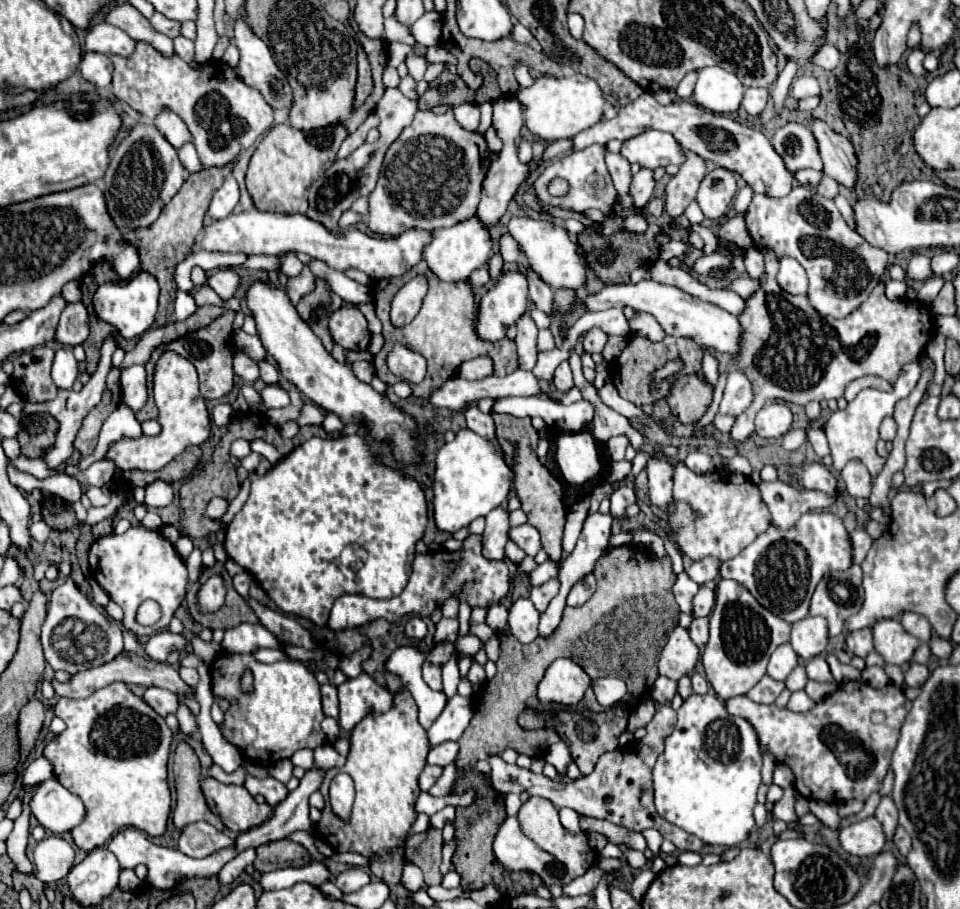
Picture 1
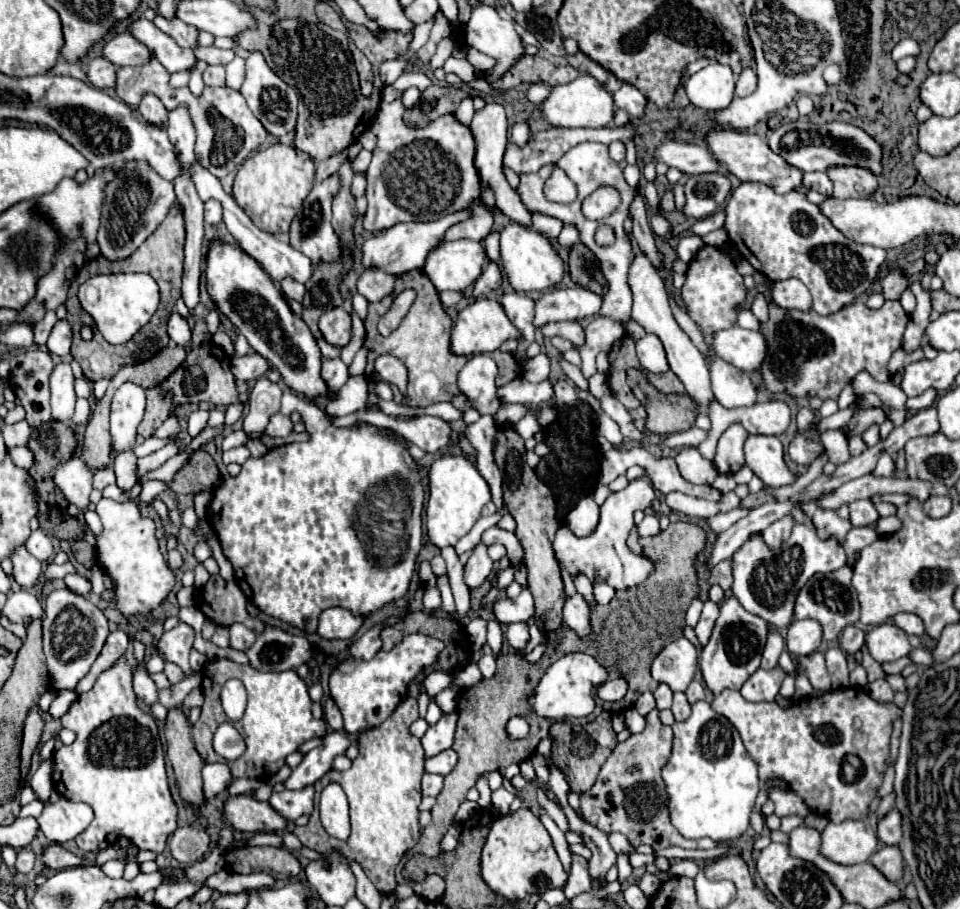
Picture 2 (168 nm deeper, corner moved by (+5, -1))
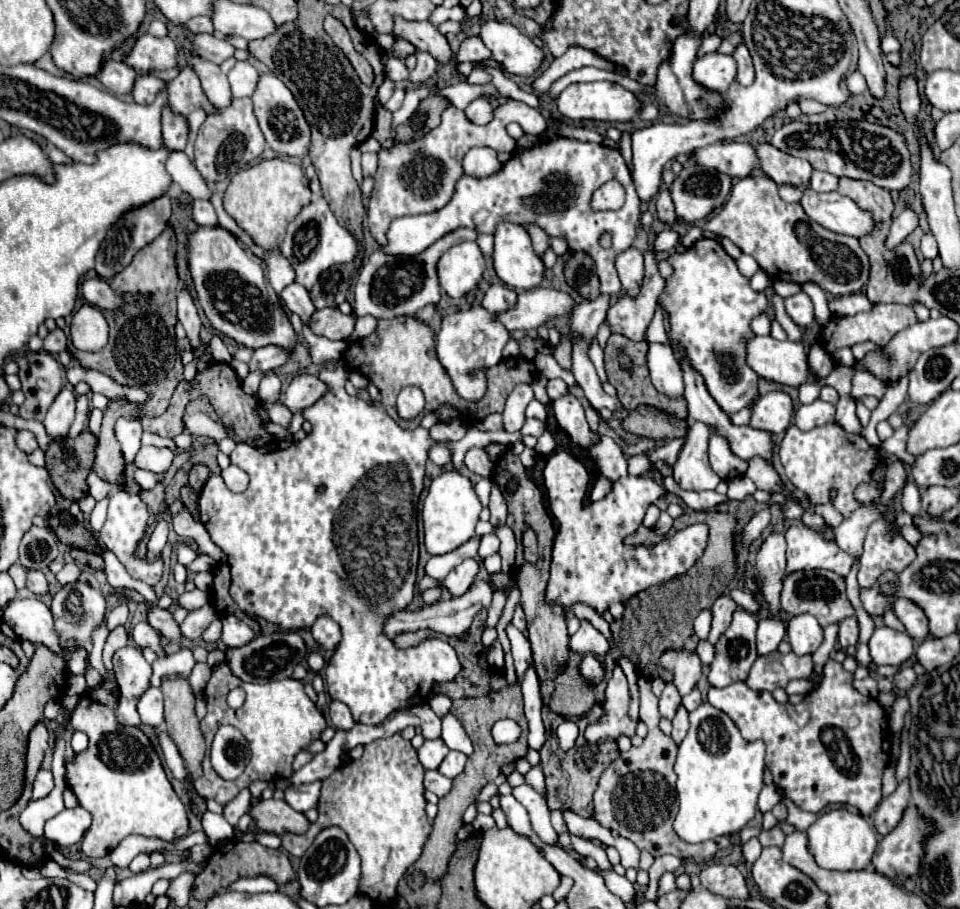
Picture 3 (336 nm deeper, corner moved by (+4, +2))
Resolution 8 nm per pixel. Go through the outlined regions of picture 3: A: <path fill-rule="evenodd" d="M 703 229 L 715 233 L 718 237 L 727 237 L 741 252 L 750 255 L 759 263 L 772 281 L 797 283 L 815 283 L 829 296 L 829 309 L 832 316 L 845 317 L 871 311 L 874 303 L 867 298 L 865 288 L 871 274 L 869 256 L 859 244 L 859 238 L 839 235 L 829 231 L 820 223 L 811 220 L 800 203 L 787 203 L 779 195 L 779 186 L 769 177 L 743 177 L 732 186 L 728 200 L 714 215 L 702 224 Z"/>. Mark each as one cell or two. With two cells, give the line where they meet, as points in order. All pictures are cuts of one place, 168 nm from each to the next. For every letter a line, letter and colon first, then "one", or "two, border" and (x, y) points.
A: two, border (864, 291), (846, 294), (829, 298)

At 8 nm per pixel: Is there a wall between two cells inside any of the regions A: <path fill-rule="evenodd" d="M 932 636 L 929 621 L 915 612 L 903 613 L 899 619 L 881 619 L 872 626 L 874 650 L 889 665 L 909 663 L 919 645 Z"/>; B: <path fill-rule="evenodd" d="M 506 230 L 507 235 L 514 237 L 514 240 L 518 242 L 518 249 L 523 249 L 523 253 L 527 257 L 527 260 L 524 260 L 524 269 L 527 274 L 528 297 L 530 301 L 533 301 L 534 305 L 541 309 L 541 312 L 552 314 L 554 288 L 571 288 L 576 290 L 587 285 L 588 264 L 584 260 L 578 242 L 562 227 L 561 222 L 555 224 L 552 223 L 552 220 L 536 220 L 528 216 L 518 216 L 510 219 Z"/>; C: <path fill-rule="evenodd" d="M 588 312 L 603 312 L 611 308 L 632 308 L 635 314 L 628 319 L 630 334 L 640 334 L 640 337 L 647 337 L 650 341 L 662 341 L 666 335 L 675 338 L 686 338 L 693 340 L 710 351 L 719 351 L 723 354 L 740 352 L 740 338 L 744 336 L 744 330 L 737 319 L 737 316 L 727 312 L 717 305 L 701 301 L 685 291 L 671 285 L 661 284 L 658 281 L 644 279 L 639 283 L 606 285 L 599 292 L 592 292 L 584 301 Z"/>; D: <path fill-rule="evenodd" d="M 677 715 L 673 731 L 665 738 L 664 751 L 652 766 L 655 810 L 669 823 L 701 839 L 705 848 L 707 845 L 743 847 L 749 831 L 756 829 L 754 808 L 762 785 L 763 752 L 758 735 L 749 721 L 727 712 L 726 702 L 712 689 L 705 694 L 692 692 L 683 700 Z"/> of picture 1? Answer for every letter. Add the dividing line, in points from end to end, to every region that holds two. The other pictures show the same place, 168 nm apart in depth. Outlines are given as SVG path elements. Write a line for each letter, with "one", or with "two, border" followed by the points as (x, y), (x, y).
A: two, border (899, 619), (900, 624), (921, 642)
B: two, border (525, 263), (546, 283), (554, 287)
C: two, border (635, 311), (637, 309), (650, 312), (666, 334)
D: one

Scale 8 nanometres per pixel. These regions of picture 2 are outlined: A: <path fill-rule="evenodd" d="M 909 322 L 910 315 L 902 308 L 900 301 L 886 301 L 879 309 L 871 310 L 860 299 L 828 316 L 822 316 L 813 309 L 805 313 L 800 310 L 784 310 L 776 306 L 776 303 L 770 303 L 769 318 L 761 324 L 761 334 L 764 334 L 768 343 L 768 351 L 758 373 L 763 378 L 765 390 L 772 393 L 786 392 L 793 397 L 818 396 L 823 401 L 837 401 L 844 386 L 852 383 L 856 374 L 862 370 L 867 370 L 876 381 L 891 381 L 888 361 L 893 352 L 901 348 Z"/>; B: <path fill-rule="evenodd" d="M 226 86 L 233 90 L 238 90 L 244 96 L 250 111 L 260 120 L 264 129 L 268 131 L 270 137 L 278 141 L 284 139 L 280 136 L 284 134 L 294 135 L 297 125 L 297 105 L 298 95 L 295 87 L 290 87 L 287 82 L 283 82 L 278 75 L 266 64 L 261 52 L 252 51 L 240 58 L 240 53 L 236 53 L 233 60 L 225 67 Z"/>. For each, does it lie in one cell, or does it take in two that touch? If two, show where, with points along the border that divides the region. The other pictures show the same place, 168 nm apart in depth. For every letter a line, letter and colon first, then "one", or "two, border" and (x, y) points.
A: one
B: two, border (246, 56), (244, 59), (244, 78), (239, 88), (240, 90)

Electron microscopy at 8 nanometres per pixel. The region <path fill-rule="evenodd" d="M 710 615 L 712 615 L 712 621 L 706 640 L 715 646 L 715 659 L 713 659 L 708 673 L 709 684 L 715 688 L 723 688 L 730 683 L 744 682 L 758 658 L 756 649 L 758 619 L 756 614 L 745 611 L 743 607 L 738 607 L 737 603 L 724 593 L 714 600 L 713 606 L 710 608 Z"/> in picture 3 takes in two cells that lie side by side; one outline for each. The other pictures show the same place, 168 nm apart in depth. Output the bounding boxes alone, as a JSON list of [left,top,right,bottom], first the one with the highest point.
[[706,593,737,646],[708,607,758,688]]

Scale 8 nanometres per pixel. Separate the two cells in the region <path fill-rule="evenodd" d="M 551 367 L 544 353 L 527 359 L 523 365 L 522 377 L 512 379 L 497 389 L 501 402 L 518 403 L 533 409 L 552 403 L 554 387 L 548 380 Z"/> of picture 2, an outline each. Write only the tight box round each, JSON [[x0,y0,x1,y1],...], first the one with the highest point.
[[522,353,550,384],[497,377,554,409]]

